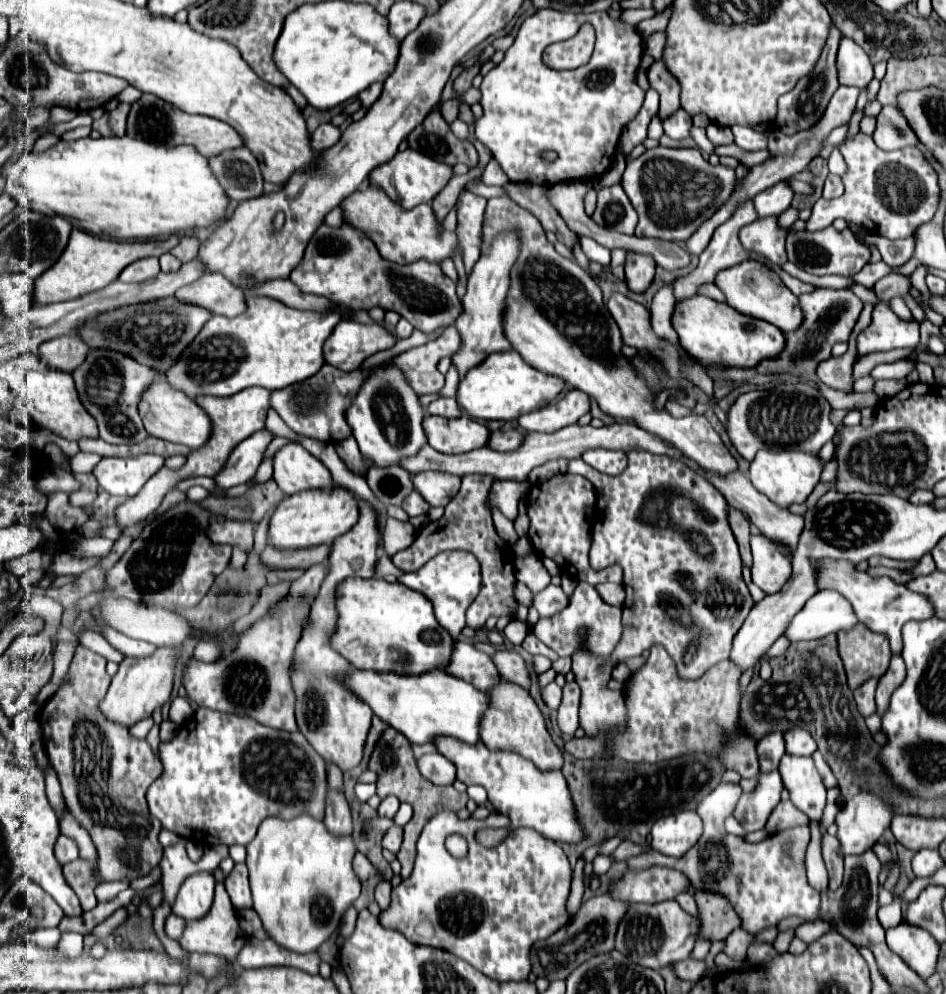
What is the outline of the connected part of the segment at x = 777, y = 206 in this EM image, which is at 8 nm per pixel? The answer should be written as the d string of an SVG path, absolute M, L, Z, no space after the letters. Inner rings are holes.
M780 182L766 188L758 196L754 196L752 202L754 202L756 214L760 218L766 218L766 216L780 216L790 206L792 198L794 198L794 192L790 190L788 182Z

